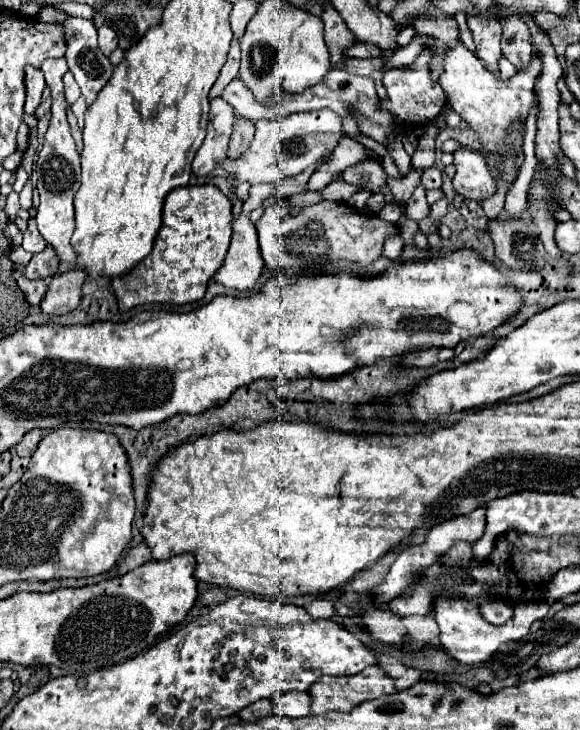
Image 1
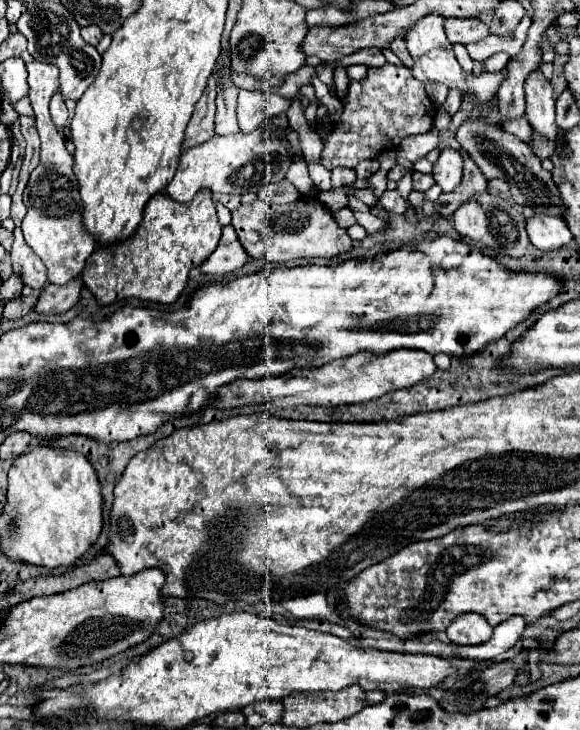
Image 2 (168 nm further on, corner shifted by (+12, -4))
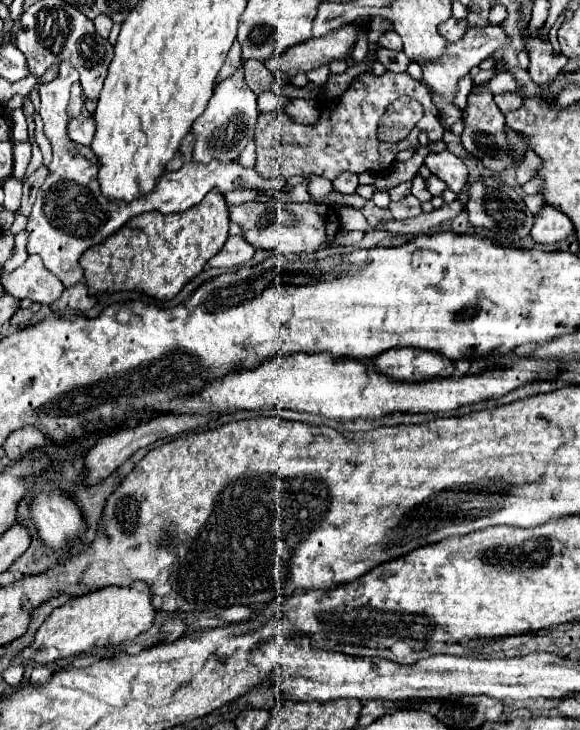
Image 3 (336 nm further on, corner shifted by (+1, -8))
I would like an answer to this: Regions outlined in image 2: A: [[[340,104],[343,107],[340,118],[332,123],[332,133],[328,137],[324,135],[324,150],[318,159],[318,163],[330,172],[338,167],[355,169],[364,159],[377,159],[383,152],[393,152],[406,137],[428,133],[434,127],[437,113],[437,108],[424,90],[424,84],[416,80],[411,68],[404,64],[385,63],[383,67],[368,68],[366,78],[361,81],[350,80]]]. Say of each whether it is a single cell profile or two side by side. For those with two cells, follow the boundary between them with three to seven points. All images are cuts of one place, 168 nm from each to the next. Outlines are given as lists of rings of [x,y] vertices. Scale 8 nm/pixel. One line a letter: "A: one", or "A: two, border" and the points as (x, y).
A: one

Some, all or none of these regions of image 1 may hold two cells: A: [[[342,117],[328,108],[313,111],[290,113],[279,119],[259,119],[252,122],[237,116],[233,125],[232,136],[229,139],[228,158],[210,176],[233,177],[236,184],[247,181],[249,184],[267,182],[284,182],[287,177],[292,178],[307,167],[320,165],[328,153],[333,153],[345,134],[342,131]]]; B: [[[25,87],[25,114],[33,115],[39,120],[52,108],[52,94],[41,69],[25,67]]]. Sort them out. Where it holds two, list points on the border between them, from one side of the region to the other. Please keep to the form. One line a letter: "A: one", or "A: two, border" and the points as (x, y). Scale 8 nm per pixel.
A: two, border (255, 122), (254, 136), (250, 146), (238, 158), (228, 158)
B: two, border (47, 85), (41, 91), (40, 102), (33, 113), (34, 115)

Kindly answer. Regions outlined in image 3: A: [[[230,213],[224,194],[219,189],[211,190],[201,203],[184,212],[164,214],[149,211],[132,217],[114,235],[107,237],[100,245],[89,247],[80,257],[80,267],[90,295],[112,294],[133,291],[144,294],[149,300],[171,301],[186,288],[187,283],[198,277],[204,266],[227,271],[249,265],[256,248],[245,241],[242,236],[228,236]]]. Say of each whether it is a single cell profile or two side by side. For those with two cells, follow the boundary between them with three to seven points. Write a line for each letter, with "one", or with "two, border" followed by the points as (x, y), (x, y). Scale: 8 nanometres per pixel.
A: two, border (228, 236), (222, 247), (207, 264)

